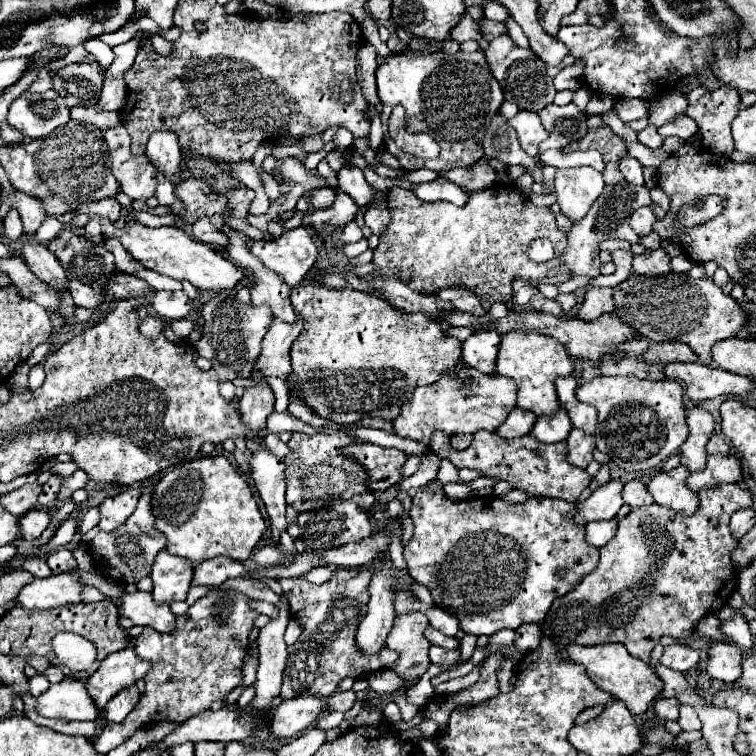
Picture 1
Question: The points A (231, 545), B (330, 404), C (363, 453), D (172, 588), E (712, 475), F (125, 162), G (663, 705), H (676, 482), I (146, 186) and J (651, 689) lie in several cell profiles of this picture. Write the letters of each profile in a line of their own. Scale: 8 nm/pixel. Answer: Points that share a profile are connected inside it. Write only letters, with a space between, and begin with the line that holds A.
A
B
C
D
E
F I
G
H
J

